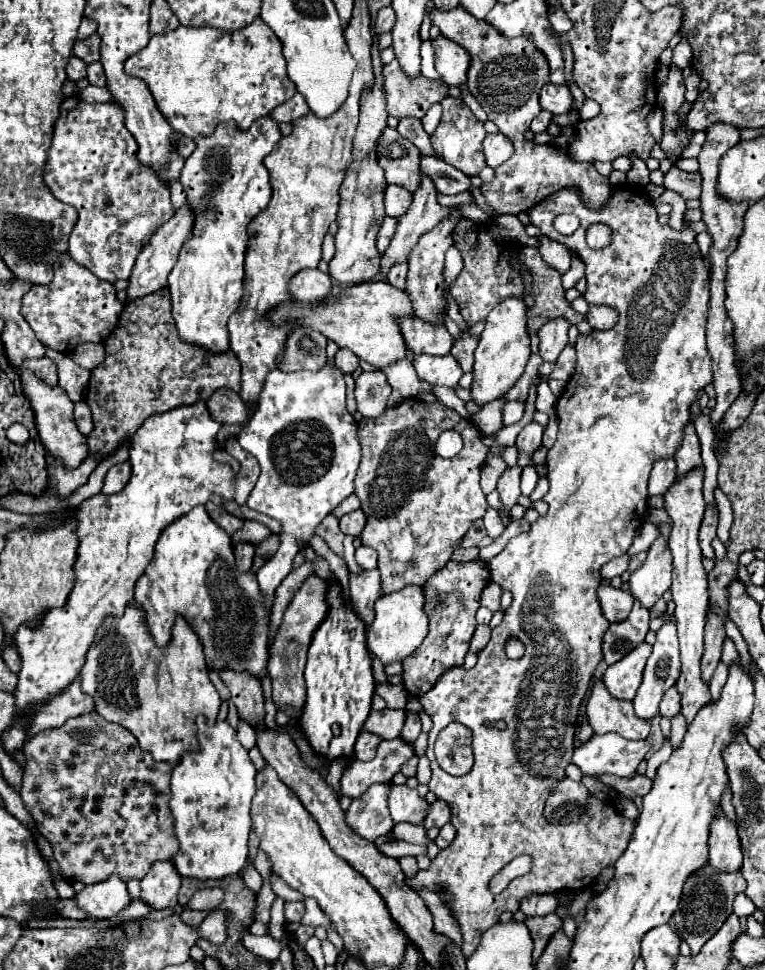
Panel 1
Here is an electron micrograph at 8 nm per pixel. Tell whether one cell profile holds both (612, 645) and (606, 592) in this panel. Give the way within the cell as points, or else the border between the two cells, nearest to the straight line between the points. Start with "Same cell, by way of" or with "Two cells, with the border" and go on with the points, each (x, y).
Two cells, with the border (610, 623), (620, 623), (621, 621), (624, 621), (629, 616), (629, 613), (631, 612), (631, 609), (633, 608), (634, 602), (636, 600)

